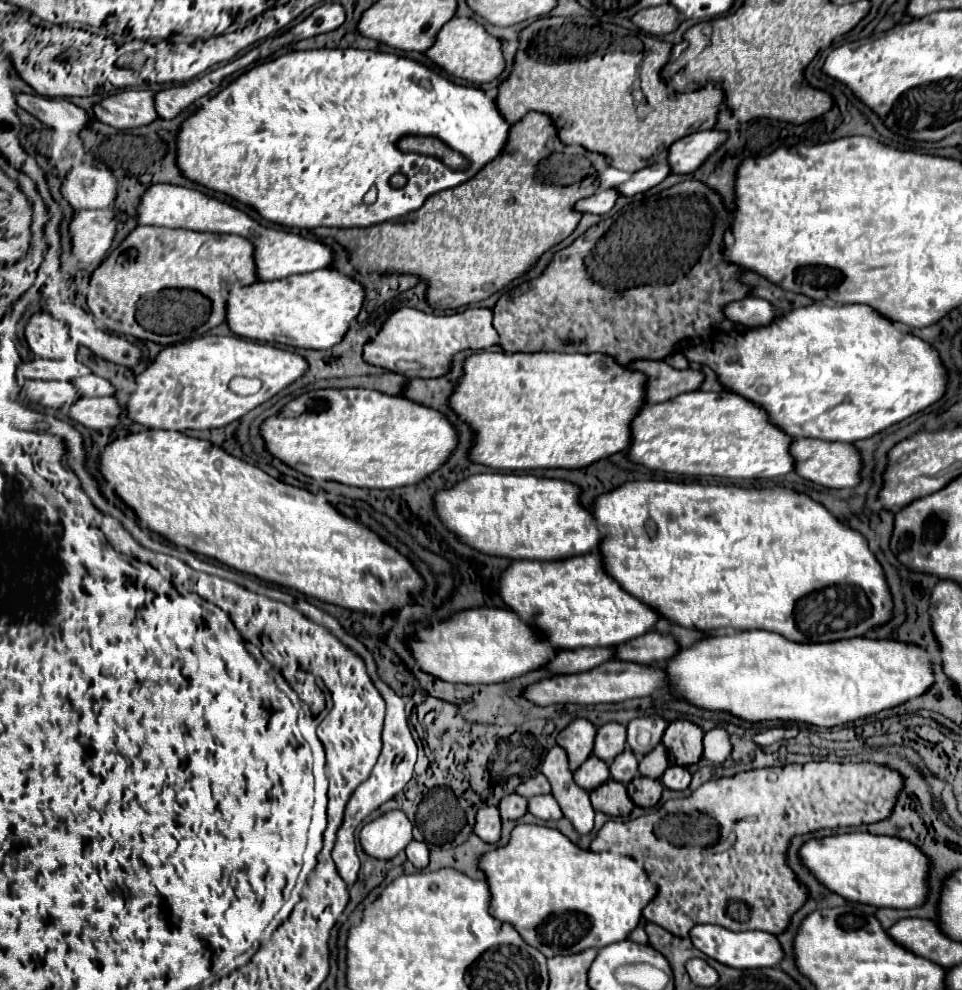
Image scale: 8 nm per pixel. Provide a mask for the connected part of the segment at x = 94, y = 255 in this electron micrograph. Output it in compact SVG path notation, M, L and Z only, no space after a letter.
M74 208L70 222L70 248L78 264L98 262L114 238L114 212L110 208Z

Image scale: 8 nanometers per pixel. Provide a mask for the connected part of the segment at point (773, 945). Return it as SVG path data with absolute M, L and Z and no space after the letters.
M698 924L690 930L692 944L704 952L708 958L718 960L730 968L774 968L782 960L782 948L776 936L768 932L732 932L718 924Z

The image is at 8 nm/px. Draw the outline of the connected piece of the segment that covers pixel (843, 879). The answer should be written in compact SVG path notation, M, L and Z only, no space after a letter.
M854 832L828 838L812 838L798 850L800 864L830 892L848 902L874 908L916 908L924 902L928 888L928 858L918 846L892 838Z

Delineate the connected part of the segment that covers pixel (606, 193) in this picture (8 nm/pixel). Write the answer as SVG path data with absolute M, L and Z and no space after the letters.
M598 190L592 196L578 200L578 204L574 204L574 210L580 214L582 212L584 214L606 214L608 210L612 210L612 206L618 198L620 196L612 190Z

